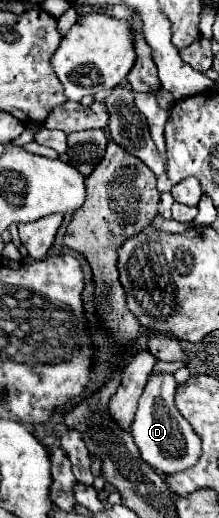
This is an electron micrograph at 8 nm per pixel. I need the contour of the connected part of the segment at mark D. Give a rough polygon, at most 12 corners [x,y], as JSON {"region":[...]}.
{"region":[[152,375],[132,421],[142,459],[172,475],[202,443],[174,403],[172,375]]}

